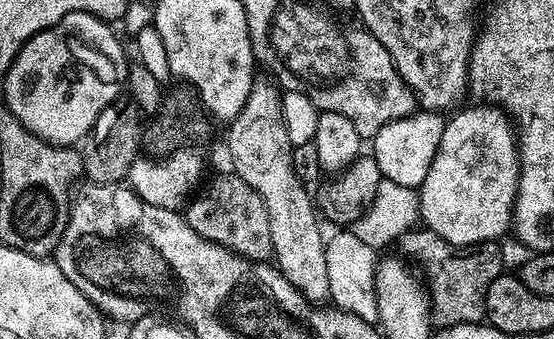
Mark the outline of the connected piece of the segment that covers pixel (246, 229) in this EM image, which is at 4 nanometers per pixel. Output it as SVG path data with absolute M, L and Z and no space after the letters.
M227 173L216 176L200 191L184 207L186 223L198 236L252 263L273 260L272 225L268 225L268 209L260 193L256 193L256 189L248 185L248 181L244 181L239 175Z

